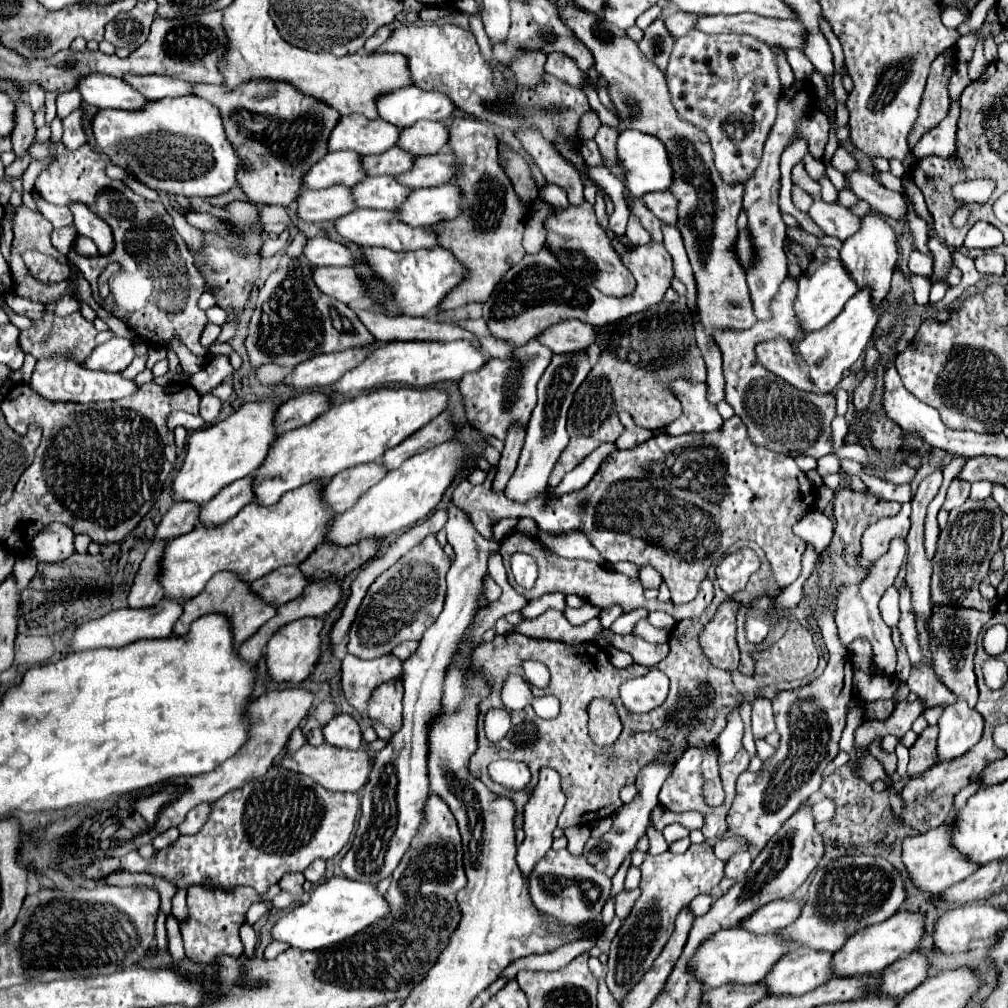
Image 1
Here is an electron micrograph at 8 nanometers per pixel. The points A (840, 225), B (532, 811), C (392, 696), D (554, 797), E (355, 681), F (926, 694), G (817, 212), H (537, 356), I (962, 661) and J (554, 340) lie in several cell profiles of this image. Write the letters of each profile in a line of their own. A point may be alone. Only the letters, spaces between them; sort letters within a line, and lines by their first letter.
A G
B D
C
E
F
H
I
J

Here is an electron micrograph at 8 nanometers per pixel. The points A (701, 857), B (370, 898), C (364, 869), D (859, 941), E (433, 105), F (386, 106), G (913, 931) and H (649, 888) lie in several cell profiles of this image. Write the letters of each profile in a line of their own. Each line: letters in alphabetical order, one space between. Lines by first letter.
A H
B
C
D G
E F

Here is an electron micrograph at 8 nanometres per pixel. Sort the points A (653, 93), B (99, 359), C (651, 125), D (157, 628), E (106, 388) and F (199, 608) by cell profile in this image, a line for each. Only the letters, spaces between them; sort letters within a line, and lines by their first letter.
A C
B
D
E
F

